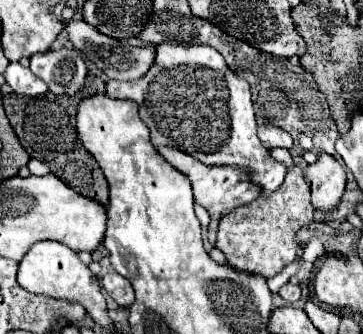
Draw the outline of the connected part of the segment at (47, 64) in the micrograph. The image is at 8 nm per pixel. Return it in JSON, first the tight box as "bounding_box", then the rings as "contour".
{"bounding_box":[30,47,86,95],"contour":[[[70,47],[32,55],[30,71],[56,95],[74,95],[86,79],[86,63],[80,53]]]}

